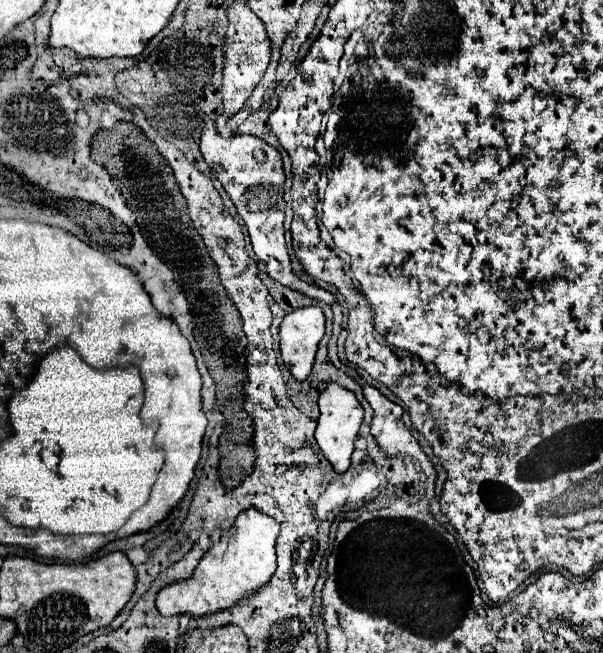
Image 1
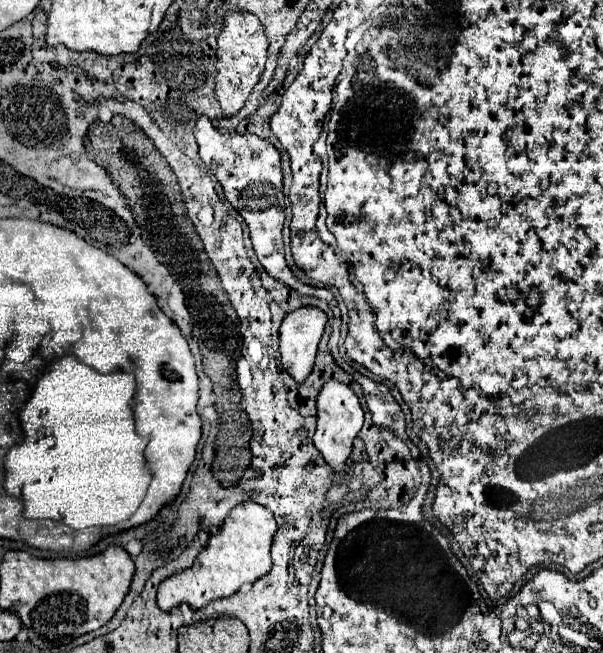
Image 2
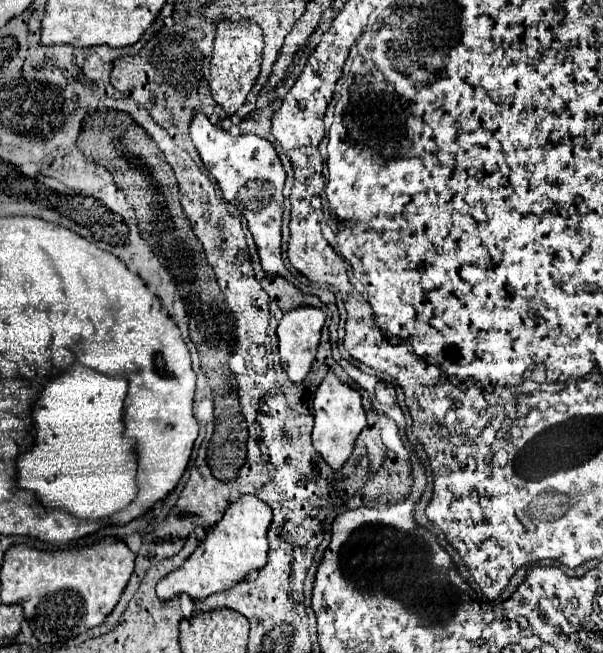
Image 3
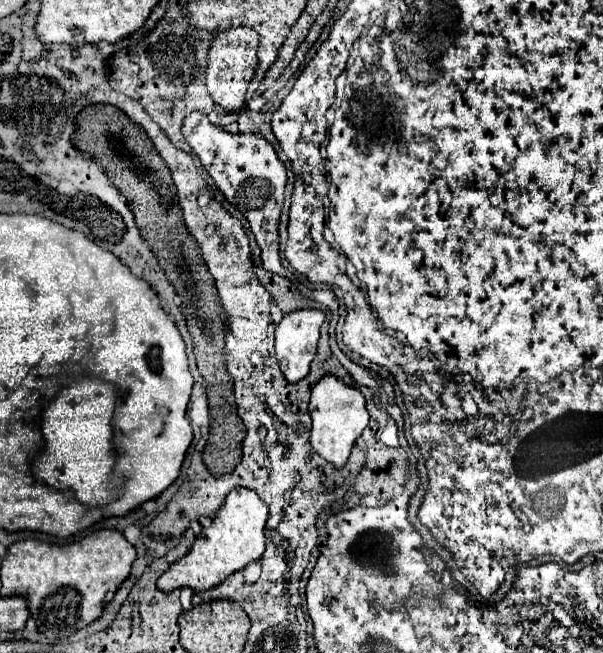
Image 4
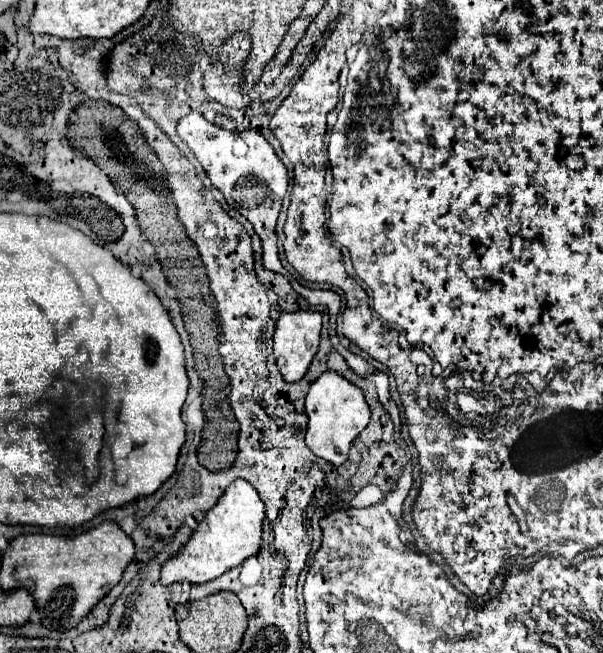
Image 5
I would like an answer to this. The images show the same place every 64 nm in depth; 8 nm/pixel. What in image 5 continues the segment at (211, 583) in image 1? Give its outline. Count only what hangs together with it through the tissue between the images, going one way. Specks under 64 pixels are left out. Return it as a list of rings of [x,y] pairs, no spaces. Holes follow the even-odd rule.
[[[236,478],[232,486],[224,490],[220,500],[208,510],[208,514],[204,514],[204,518],[198,522],[198,528],[192,532],[182,550],[162,564],[160,582],[164,586],[182,580],[202,584],[214,580],[232,566],[242,564],[246,558],[254,556],[260,550],[262,520],[264,520],[264,504],[258,492],[246,480]]]

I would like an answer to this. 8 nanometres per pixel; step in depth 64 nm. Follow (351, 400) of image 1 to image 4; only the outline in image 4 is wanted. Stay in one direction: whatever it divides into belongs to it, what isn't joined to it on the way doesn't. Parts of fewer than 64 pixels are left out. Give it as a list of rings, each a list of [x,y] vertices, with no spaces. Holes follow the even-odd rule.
[[[326,374],[312,388],[308,412],[312,416],[312,430],[310,430],[312,450],[330,464],[334,464],[336,468],[342,468],[350,456],[356,438],[362,434],[362,430],[368,426],[370,420],[370,412],[366,408],[362,392],[358,388],[344,384],[340,378]]]

